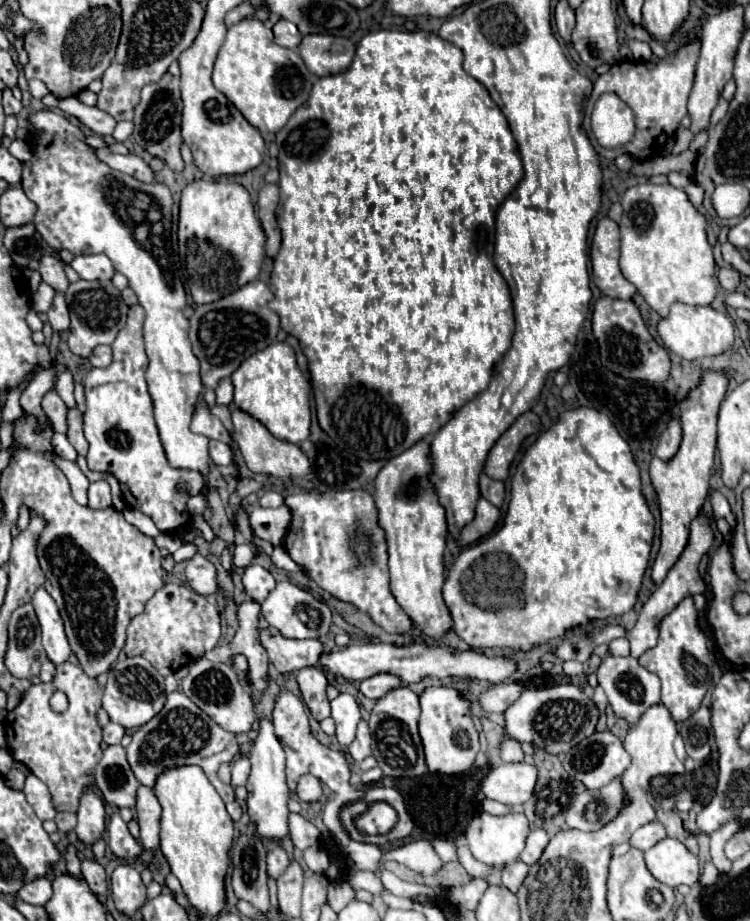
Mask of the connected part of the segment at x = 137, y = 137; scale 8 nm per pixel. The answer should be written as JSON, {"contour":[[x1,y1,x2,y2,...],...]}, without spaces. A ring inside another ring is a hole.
{"contour":[[166,73,158,83,146,85,142,89,142,99,138,107,134,109,134,133,132,139,152,153,154,157,160,157,172,171,180,173,184,169,184,161,180,157,180,145,182,145,182,135,180,135,180,119,182,119,182,101,180,101,180,79]]}

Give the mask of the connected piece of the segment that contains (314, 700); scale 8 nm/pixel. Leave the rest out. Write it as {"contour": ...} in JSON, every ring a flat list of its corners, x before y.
{"contour":[[314,667,314,671,298,671,298,685,302,691,302,697,316,721,322,721,330,715,330,703,326,699,326,687,328,681,320,669]]}

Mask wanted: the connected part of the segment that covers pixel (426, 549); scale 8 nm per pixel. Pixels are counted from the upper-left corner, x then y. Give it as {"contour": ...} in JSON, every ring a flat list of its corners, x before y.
{"contour":[[418,441,410,449,406,449,402,455,390,459,384,469,376,477,376,505,380,511,380,527,386,531,388,541,388,567,390,567,390,589,400,607,406,611,406,615,412,619,416,629,420,633,432,637,434,641,442,639,452,629,452,617,450,611,442,599,442,585,444,585,444,551,446,551,446,515,442,505,438,503,434,485,430,481,430,459,428,459,430,447,426,441]]}

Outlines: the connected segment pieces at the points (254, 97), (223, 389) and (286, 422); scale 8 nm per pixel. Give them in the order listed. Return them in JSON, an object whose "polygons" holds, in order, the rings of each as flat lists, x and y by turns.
{"polygons":[[[246,17,228,27,228,35,214,63,212,81,214,87,236,105,248,123,262,133,278,133,288,123,290,115,308,101,316,75,306,69,298,51,276,45,272,31,264,27,262,21]],[[230,379,220,381,220,385,216,389,216,401,220,405,230,405,232,403,232,385,230,385]],[[272,343,248,357,234,373,234,405,258,419,276,439,300,443,310,435,310,382,296,365,288,343]]]}

